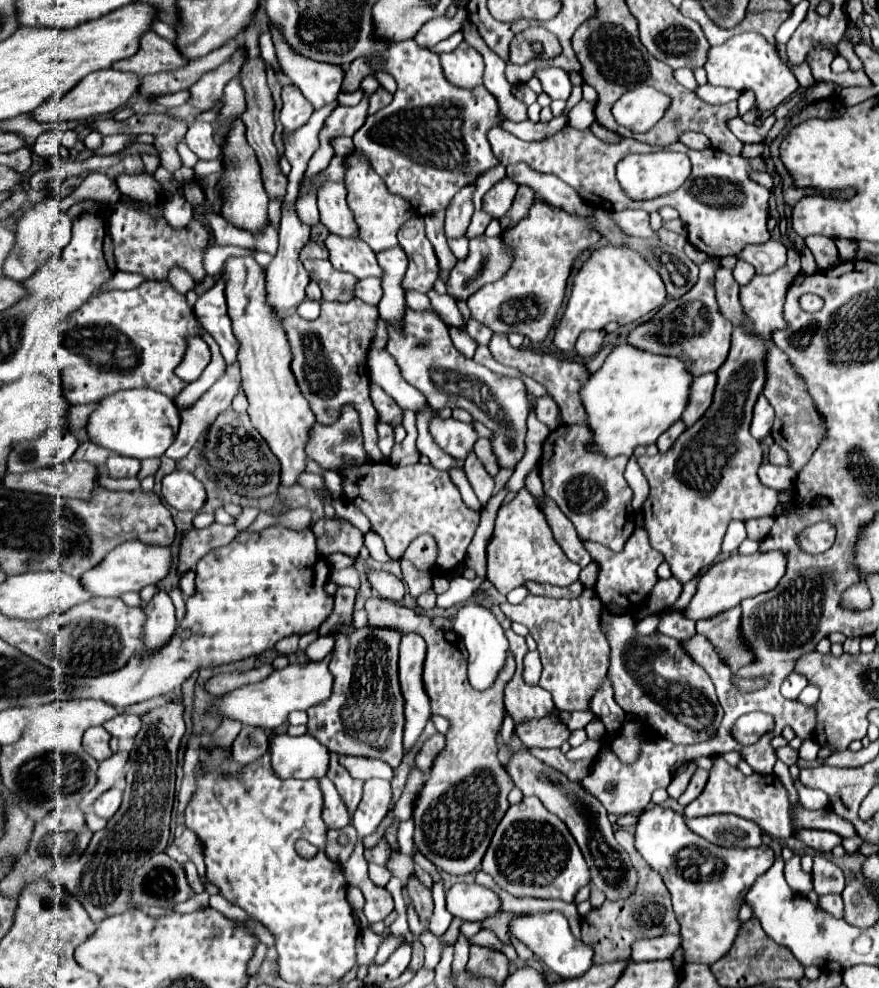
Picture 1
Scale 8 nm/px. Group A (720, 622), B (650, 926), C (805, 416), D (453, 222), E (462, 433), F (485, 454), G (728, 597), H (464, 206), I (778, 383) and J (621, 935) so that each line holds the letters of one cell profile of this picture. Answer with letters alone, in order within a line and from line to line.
A
B J
C I
D H
E
F
G

